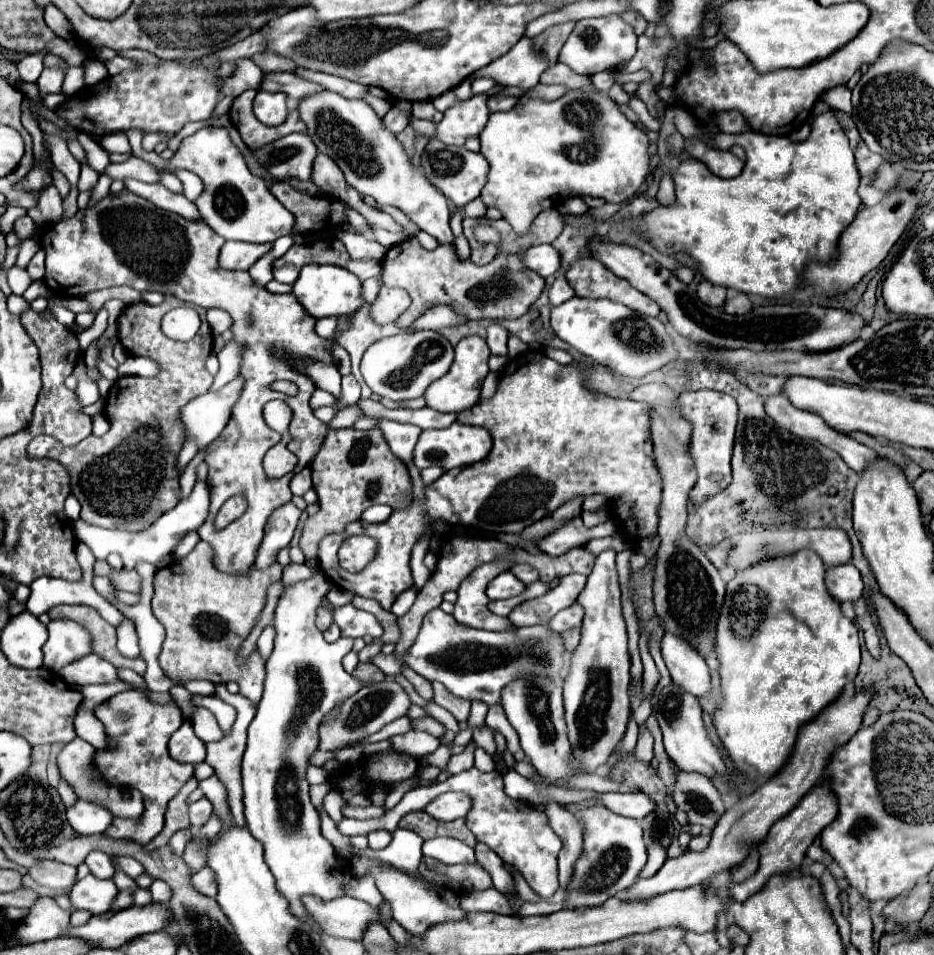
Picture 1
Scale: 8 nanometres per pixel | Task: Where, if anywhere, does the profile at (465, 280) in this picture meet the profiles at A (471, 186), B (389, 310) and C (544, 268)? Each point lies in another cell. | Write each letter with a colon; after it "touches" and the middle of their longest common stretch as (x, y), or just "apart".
A: apart
B: touches (398, 287)
C: touches (529, 269)

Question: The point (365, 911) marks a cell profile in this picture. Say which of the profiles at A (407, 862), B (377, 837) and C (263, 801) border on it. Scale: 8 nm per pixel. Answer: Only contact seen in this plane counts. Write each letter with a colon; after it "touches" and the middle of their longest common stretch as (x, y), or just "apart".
A: apart
B: apart
C: touches (320, 899)

